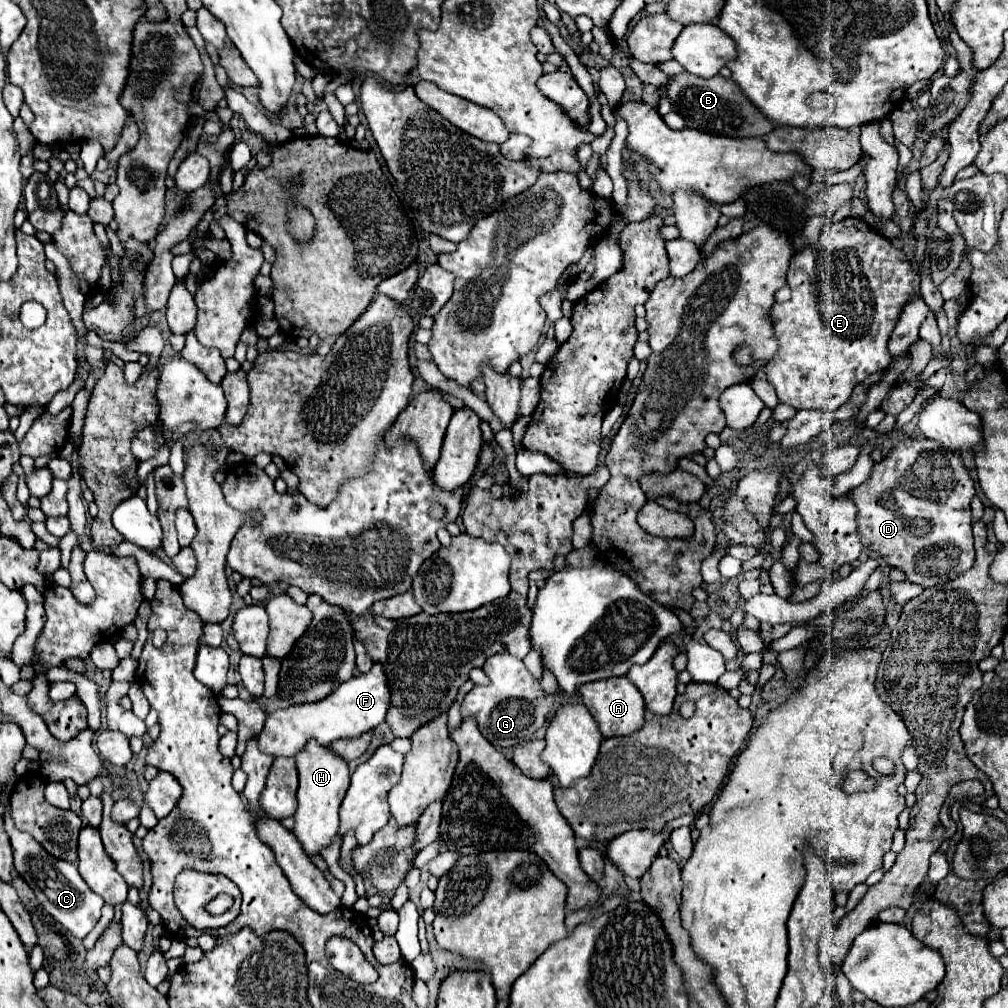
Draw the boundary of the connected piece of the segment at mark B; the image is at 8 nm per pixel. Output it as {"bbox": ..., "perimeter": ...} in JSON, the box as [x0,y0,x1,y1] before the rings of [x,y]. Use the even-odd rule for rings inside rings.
{"bbox":[666,73,774,137],"perimeter":[[[692,73],[672,75],[666,83],[666,95],[672,101],[672,109],[684,117],[690,129],[698,129],[708,135],[720,137],[762,137],[774,129],[770,121],[766,121],[760,111],[740,93],[738,85],[732,79],[716,75],[712,79],[702,79]]]}

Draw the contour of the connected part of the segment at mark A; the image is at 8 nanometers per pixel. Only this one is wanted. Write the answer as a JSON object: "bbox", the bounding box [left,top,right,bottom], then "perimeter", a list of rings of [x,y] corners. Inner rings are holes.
{"bbox":[580,675,644,737],"perimeter":[[[626,675],[614,677],[614,679],[600,679],[600,681],[590,681],[580,687],[580,695],[584,699],[586,709],[592,713],[596,719],[602,737],[618,737],[618,735],[630,735],[638,731],[644,723],[644,699],[640,691],[630,683]]]}

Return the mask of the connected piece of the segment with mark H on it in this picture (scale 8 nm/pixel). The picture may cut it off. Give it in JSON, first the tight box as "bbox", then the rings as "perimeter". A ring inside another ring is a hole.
{"bbox":[294,741,350,857],"perimeter":[[[308,741],[306,747],[296,755],[296,769],[298,769],[298,809],[294,813],[294,835],[300,841],[304,853],[308,857],[316,857],[326,849],[338,835],[340,827],[340,803],[350,785],[350,773],[346,761],[336,757],[328,747],[318,745],[316,741]]]}

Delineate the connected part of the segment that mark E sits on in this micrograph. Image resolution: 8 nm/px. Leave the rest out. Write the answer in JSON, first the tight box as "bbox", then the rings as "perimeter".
{"bbox":[766,217,920,411],"perimeter":[[[846,217],[822,229],[818,245],[804,247],[790,259],[788,285],[792,297],[786,303],[774,303],[770,321],[780,341],[776,357],[766,365],[766,381],[774,385],[780,403],[794,409],[836,411],[844,405],[852,389],[868,375],[884,371],[894,361],[888,353],[888,341],[896,327],[904,303],[918,293],[920,275],[912,269],[902,249],[896,249],[884,235],[858,217]]]}

